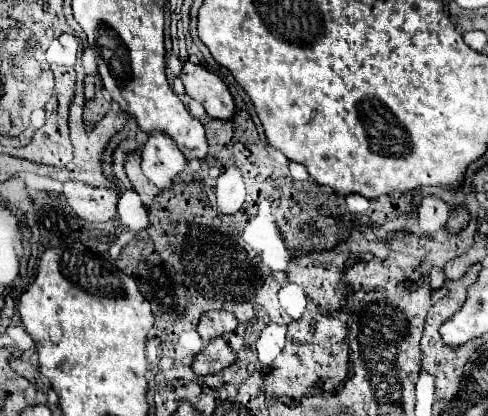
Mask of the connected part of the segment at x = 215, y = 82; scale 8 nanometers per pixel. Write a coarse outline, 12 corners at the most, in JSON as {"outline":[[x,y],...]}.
{"outline":[[185,62],[185,92],[211,118],[233,120],[235,102],[219,76]]}

